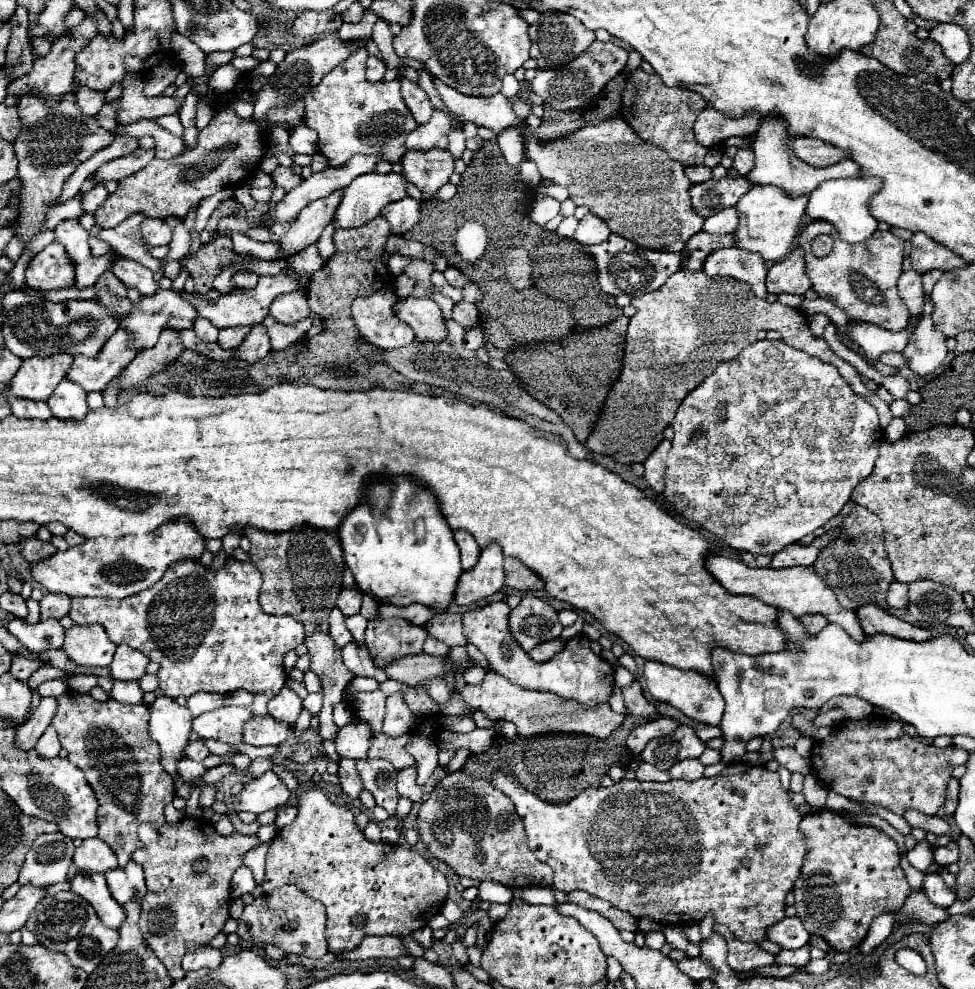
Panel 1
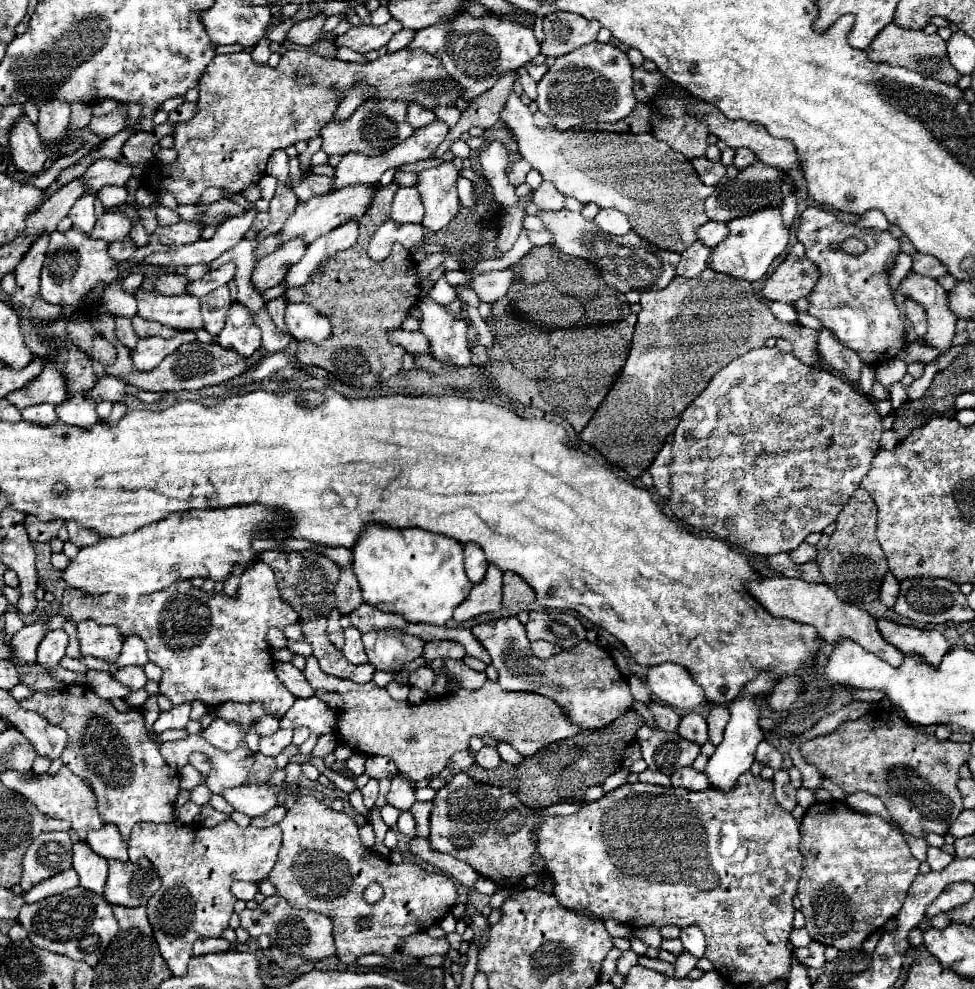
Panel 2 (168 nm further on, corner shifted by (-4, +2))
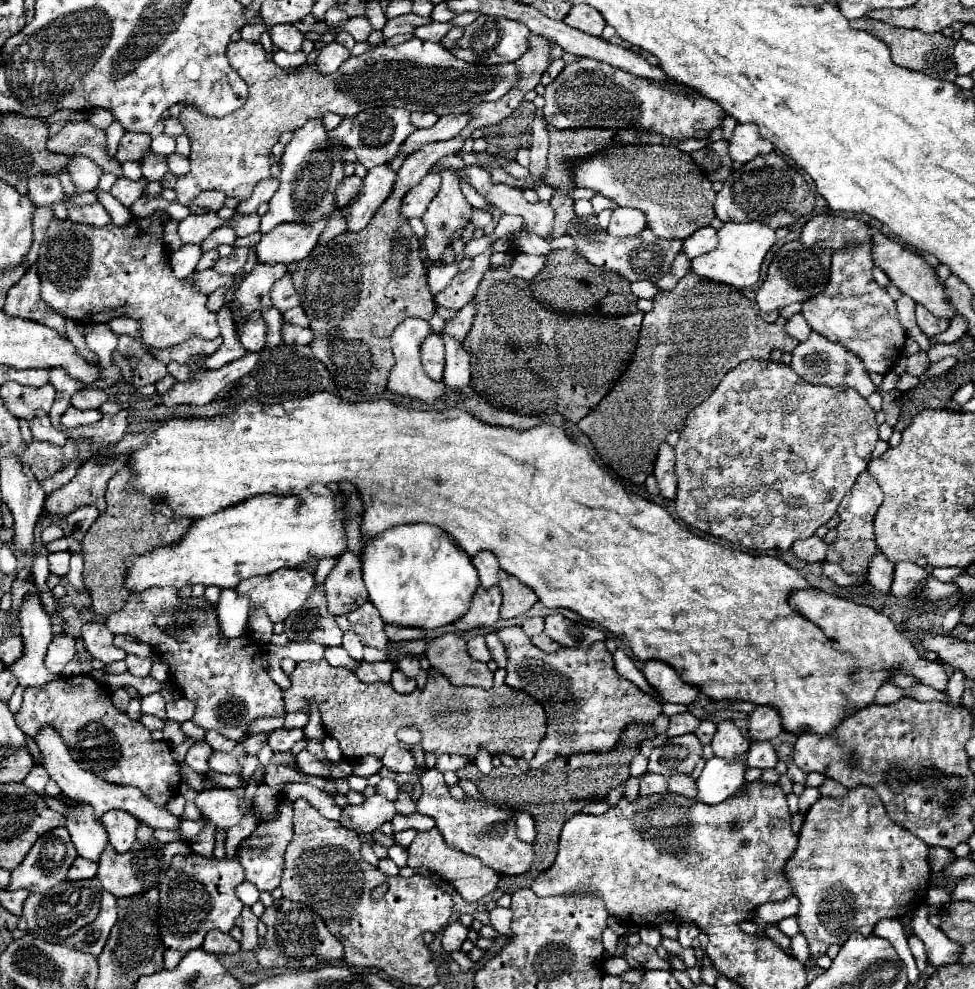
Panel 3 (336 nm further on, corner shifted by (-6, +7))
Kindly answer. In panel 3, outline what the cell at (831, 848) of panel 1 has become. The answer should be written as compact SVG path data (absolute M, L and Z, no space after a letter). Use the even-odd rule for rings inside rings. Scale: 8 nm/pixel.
M871 787L849 789L847 795L831 799L819 797L807 811L805 823L799 831L799 845L791 859L785 863L783 873L799 899L797 923L799 931L809 943L809 957L817 959L827 953L829 945L843 945L851 933L871 935L873 927L885 917L903 917L917 901L925 899L931 865L927 861L929 845L921 843L913 833L905 831L887 815L879 795Z

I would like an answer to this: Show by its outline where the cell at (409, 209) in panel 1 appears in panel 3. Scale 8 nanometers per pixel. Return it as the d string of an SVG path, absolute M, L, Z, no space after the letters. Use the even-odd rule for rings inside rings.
M427 173L419 185L415 185L403 199L401 203L401 213L411 219L411 217L421 217L427 211L427 205L433 201L441 187L441 175L439 173Z

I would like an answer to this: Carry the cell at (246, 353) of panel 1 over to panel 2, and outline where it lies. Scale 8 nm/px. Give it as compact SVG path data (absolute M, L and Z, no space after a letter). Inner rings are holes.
M195 340L195 342L181 344L179 352L173 352L171 356L167 356L151 372L137 372L131 366L127 348L119 346L117 360L115 360L113 366L107 368L107 374L123 378L123 380L127 380L129 384L133 384L139 390L169 392L169 390L199 390L199 388L205 388L205 386L213 386L213 384L219 384L219 382L225 382L225 380L231 380L231 378L243 374L247 368L249 368L247 366L247 358L238 354L235 350L221 348L217 342L203 344L203 342Z

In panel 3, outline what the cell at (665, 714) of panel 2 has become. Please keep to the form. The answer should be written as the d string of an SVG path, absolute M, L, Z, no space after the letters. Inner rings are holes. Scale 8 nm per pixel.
M683 713L683 715L673 715L669 729L667 729L667 737L677 737L677 735L685 735L685 733L695 733L695 729L699 727L701 719L691 715L691 713Z

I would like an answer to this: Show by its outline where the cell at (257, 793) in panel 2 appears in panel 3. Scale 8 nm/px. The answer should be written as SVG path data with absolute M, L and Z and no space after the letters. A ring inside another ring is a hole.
M257 787L245 789L245 801L239 801L231 789L211 789L201 791L195 799L197 809L201 811L201 817L211 821L215 827L229 829L241 821L241 817L247 813L247 805L253 801Z

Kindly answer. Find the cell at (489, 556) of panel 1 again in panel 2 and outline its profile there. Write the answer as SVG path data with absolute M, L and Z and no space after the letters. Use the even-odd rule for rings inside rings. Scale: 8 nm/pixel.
M489 564L485 578L473 586L471 594L457 606L453 618L457 622L469 620L483 612L495 612L501 608L501 594L503 594L503 572L495 568L495 564Z

